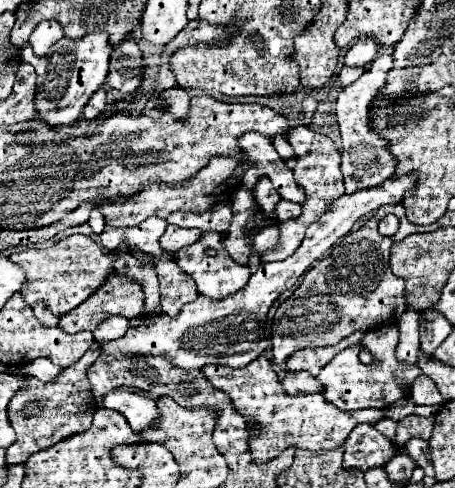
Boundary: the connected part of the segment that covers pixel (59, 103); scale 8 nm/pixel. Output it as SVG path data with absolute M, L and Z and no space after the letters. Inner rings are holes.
M90 32L76 40L64 36L44 56L36 56L30 44L26 44L22 48L22 60L32 64L38 74L36 104L40 108L40 118L46 120L50 126L74 126L88 98L104 84L104 78L108 74L110 54L112 54L112 44L108 42L106 32ZM46 104L54 104L54 108L46 112Z

